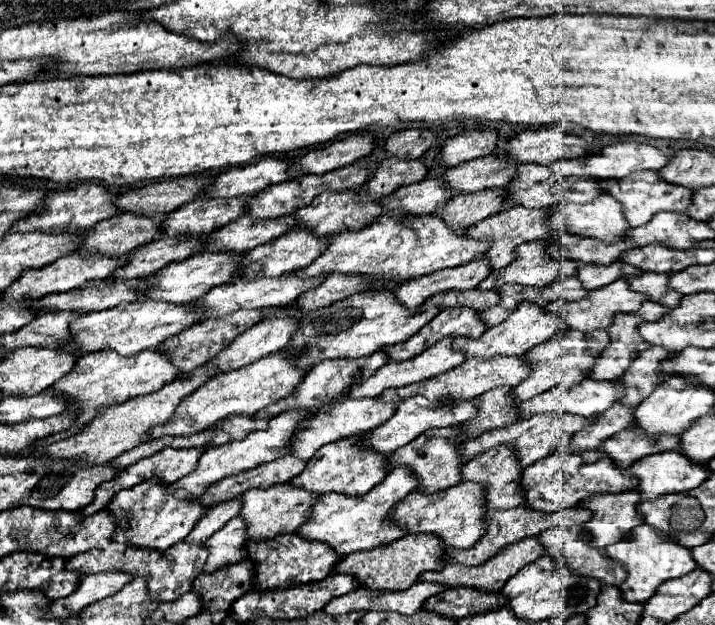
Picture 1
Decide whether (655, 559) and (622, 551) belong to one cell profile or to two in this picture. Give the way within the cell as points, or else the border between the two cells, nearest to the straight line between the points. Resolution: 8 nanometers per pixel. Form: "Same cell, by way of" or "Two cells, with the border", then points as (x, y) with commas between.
Same cell, by way of (634, 547)

